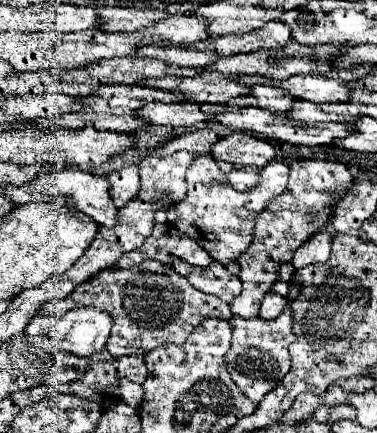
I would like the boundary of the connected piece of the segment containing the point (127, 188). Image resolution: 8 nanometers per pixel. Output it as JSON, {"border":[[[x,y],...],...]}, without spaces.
{"border":[[[124,167],[118,173],[110,173],[108,181],[112,183],[112,199],[116,209],[122,209],[128,201],[132,201],[140,191],[140,177],[138,167]]]}

